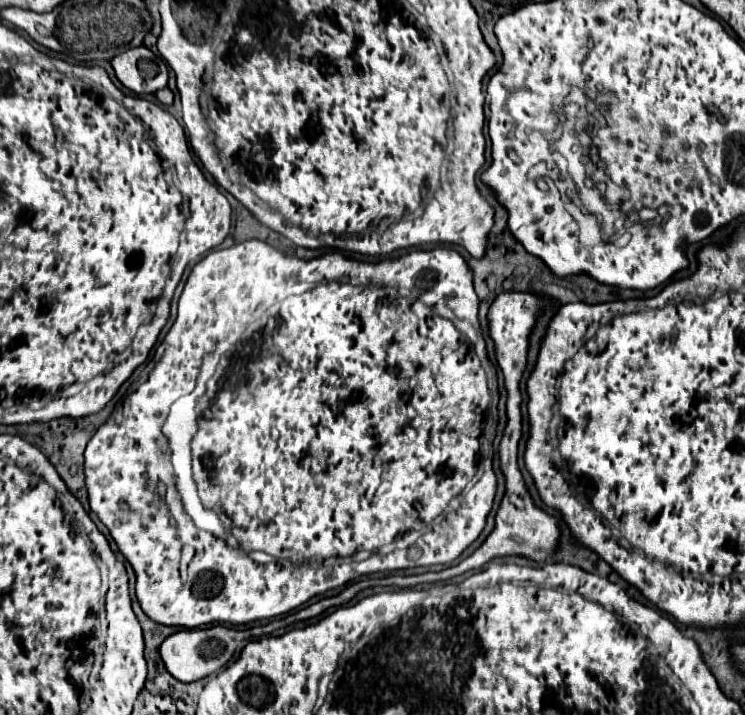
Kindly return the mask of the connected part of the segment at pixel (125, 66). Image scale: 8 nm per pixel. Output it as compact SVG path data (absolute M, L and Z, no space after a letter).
M131 48L111 60L117 80L135 94L155 94L167 86L167 64L149 48Z

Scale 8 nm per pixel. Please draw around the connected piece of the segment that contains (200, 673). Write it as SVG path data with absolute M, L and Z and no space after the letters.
M221 624L211 626L211 628L197 628L197 630L177 630L163 640L159 652L161 652L161 658L167 666L167 670L177 680L195 682L195 680L201 680L201 678L209 676L211 672L223 668L233 658L233 654L239 648L243 648L245 642L267 636L267 634L269 634L269 624L257 626L257 628L247 628L247 630L233 630L233 628L225 628Z

